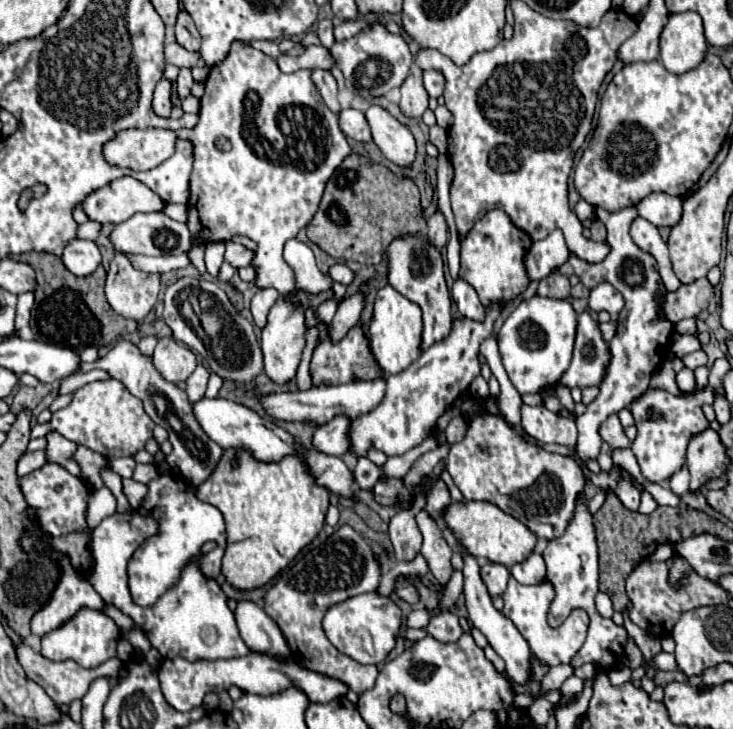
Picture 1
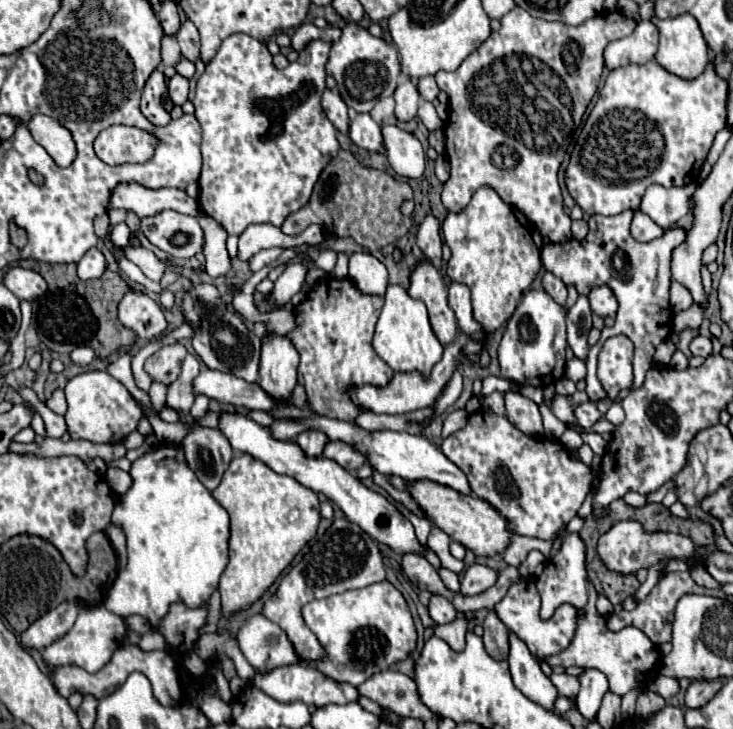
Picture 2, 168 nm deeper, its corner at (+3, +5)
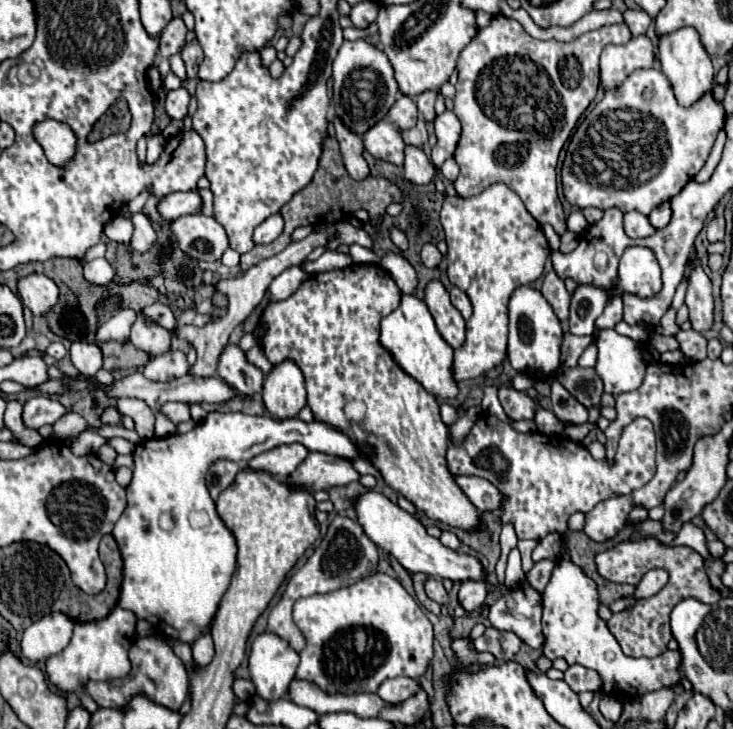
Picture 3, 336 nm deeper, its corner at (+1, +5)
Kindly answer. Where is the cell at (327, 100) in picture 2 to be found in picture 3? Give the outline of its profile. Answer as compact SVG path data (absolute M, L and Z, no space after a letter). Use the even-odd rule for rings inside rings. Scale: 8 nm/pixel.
M334 116L334 128L336 128L336 138L340 142L340 150L344 156L344 164L348 168L348 174L356 180L362 180L364 176L368 176L368 166L362 158L362 138L352 132L338 116Z

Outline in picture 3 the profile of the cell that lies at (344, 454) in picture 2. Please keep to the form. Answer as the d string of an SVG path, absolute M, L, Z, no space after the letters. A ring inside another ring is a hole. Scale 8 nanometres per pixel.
M310 452L308 460L296 468L288 482L300 488L328 490L334 486L346 486L358 480L360 474L354 470L352 462L346 458L336 458L326 452Z

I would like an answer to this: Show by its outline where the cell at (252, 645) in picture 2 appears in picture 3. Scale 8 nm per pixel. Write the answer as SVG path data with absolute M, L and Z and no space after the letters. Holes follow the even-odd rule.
M262 632L250 648L248 666L256 686L256 694L264 700L278 700L286 694L290 680L296 674L300 656L280 636Z

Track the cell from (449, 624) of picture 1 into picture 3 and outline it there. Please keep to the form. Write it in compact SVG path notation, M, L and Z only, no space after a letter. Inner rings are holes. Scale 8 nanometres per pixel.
M430 578L430 580L426 582L426 594L428 594L428 598L432 598L434 602L438 602L440 606L448 606L448 602L450 602L450 596L448 596L446 588L442 586L442 582L438 582L438 580L434 580L434 578Z

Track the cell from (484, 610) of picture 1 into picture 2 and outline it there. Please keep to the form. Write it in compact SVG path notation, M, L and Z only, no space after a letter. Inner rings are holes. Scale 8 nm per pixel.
M510 634L510 656L508 656L512 680L516 688L536 704L542 704L546 710L554 710L554 702L558 698L556 686L550 678L540 670L540 664L530 654L526 644L516 636Z

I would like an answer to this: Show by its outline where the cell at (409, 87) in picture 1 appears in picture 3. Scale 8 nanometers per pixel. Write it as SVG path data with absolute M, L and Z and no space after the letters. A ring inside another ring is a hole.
M400 96L396 100L396 104L390 108L390 118L394 120L394 124L400 128L400 130L406 130L406 128L412 128L416 124L416 116L418 116L418 108L416 108L416 102L414 98L410 96Z

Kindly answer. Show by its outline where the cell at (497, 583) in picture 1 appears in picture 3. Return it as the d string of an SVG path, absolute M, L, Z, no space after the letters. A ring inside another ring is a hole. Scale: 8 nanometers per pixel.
M466 580L460 586L458 600L466 612L476 612L484 606L488 594L488 584L484 580Z

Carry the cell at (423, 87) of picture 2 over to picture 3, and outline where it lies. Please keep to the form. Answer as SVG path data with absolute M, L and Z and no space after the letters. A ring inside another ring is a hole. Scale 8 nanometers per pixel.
M428 90L428 92L422 92L420 96L416 96L418 110L420 110L420 114L422 114L428 122L436 118L436 114L434 114L434 102L436 102L438 92L440 92L440 90Z

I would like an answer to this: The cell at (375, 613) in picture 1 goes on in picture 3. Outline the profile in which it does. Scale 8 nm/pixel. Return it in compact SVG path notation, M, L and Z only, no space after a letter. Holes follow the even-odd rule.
M382 572L330 594L308 596L304 600L298 600L294 604L294 622L306 636L306 648L300 652L296 678L312 680L328 694L376 692L380 682L386 678L396 676L418 678L420 674L424 674L432 660L434 634L430 620L426 618L422 608L414 602L414 598L402 588L402 584Z

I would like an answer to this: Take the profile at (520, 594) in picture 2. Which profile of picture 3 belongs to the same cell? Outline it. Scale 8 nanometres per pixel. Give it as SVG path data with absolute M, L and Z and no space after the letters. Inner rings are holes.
M530 586L506 590L490 606L490 624L498 630L514 632L530 648L542 648L546 638L540 628L542 594Z

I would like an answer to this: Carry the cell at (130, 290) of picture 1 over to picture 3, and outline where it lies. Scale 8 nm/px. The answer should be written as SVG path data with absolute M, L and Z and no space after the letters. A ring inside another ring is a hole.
M142 310L136 314L136 320L130 330L130 342L136 348L148 352L150 356L160 356L160 352L168 352L170 336L172 334L166 328L150 320Z

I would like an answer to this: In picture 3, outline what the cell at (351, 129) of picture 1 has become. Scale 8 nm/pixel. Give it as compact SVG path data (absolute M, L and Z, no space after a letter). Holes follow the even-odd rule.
M380 120L370 130L364 132L362 142L364 142L364 150L368 150L374 158L380 158L380 160L392 162L396 166L402 166L402 162L404 162L404 142L400 138L400 132L394 126Z

